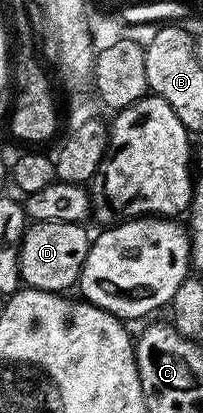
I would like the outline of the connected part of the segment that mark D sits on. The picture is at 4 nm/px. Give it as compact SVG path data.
M30 222L26 227L26 235L22 238L22 247L18 250L21 281L31 290L53 294L75 289L84 268L84 260L88 260L92 241L92 234L86 228L81 222Z

